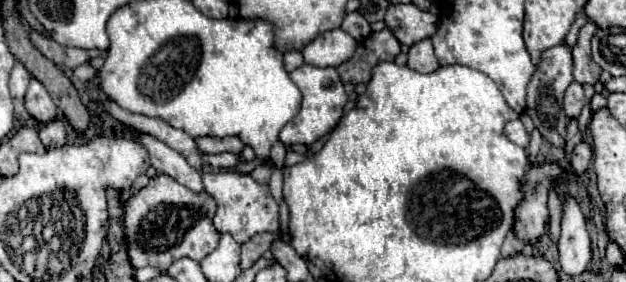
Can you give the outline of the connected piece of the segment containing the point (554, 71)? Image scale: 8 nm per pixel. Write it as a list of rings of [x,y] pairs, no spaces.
[[[566,44],[554,46],[544,50],[540,64],[536,66],[536,72],[532,74],[528,88],[526,88],[526,114],[532,118],[534,126],[540,130],[540,134],[552,142],[554,146],[564,146],[566,142],[566,126],[570,118],[560,110],[560,100],[564,96],[564,90],[572,84],[572,48]]]

